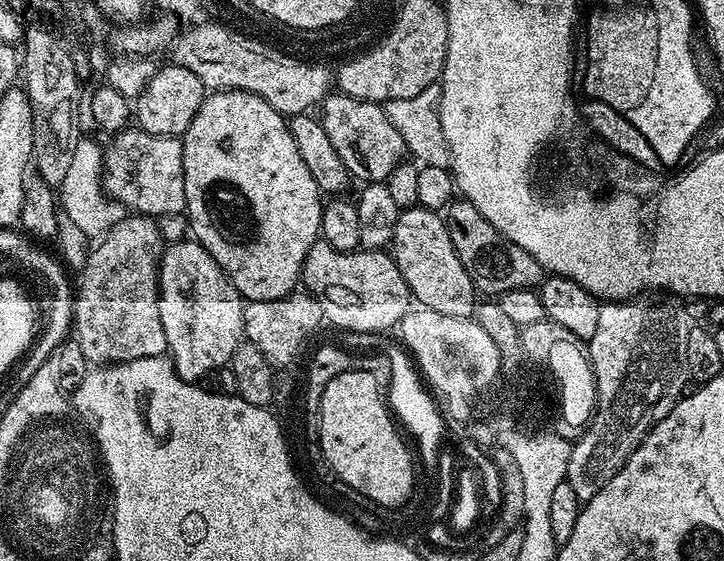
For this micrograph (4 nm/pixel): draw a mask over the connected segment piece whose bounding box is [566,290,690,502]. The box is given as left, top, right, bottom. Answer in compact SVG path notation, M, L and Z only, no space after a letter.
M648 290L641 295L632 297L631 300L601 303L598 310L598 327L594 330L591 340L587 341L586 344L596 379L596 410L592 413L591 420L588 421L588 427L579 433L580 441L577 439L573 443L566 477L566 482L574 490L577 500L583 502L594 498L594 494L598 494L598 490L602 490L602 486L606 486L606 482L610 482L610 478L614 478L614 474L618 474L618 470L622 470L622 466L628 461L630 454L634 454L634 450L643 442L649 430L662 418L666 418L666 414L670 414L672 407L680 400L682 388L690 380L686 366L686 338L688 337L689 327L690 321L687 318L685 301L670 292Z

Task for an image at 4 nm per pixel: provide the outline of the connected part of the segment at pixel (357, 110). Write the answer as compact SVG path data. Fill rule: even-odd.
M337 91L322 101L324 129L334 150L346 162L346 170L360 182L384 182L398 165L405 163L406 149L402 134L394 130L394 122L384 113L381 105L369 100L350 98L346 93Z

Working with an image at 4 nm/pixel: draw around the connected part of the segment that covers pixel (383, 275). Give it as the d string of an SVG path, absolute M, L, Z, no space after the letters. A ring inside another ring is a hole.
M322 238L310 246L310 254L306 254L303 287L309 296L315 296L325 305L329 313L340 312L340 324L348 332L384 332L387 328L395 329L402 317L410 311L410 293L406 286L406 278L398 270L395 260L384 250L357 250L343 252L334 250Z

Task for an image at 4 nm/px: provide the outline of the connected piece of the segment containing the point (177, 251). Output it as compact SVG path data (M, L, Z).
M185 238L165 247L160 257L158 314L162 318L162 330L166 330L167 355L182 379L189 382L203 381L203 376L218 371L223 364L225 367L231 361L234 350L244 340L245 303L240 291L228 280L228 275L195 238Z

